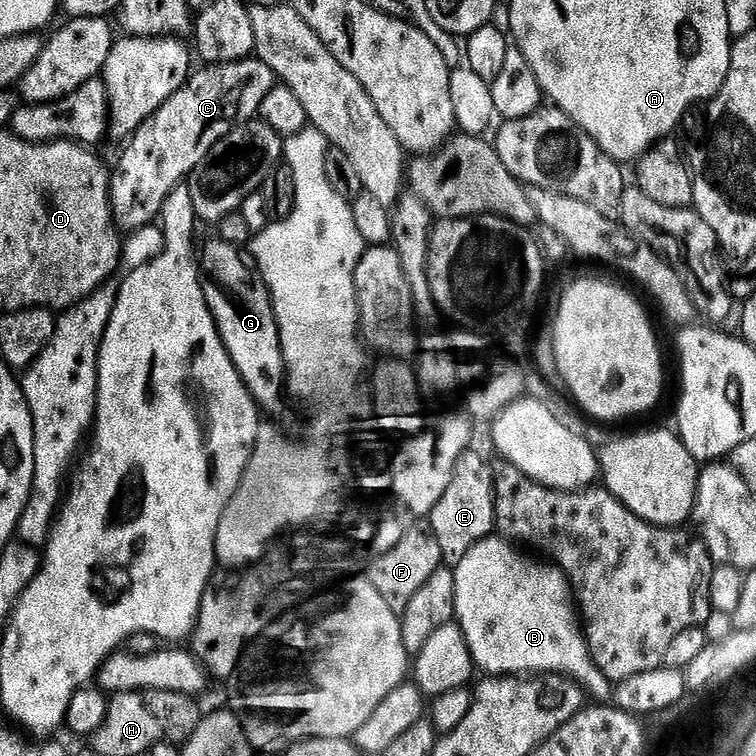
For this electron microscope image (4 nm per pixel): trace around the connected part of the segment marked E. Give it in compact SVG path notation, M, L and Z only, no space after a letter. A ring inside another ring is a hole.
M469 450L458 458L454 466L454 478L446 486L446 494L434 506L430 517L430 527L434 538L438 538L438 547L442 549L444 564L455 566L470 554L470 550L487 536L493 535L496 526L494 510L494 486L492 485L493 465L484 461L484 456L477 450Z

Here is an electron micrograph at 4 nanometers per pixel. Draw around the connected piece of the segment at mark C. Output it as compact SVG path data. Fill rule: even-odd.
M255 58L201 69L201 72L200 69L193 71L182 90L142 122L131 140L123 145L124 153L116 168L114 164L111 169L108 193L112 219L125 233L155 225L166 198L170 198L170 190L187 181L202 158L206 158L218 141L241 123L242 117L245 121L257 119L262 98L266 98L278 83L274 70Z

